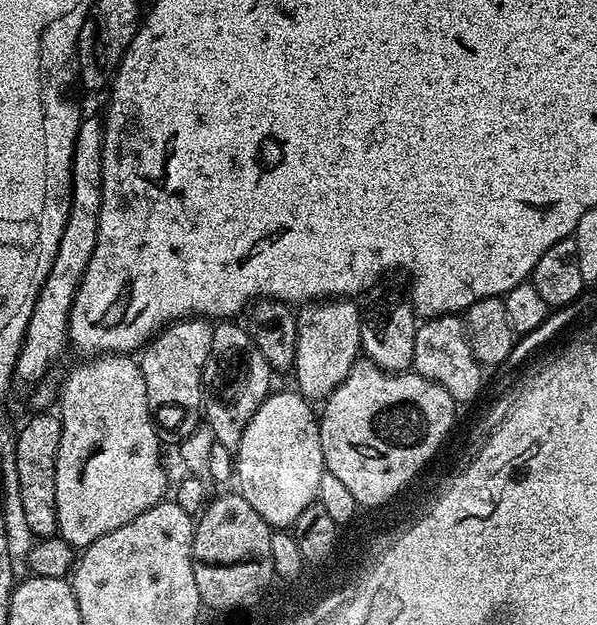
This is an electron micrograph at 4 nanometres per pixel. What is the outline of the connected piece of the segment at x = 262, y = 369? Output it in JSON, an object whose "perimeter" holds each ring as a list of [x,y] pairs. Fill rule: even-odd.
{"perimeter":[[[220,320],[213,325],[210,352],[202,368],[200,385],[200,406],[202,411],[204,410],[203,421],[212,430],[215,442],[233,452],[238,448],[246,424],[273,389],[272,377],[274,377],[272,365],[266,360],[266,356],[262,356],[258,344],[247,329],[241,323],[239,326],[238,323],[239,321],[236,320]]]}

